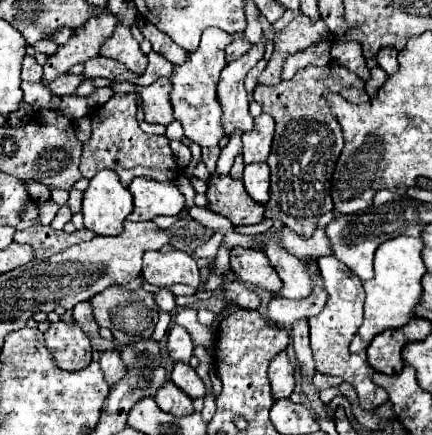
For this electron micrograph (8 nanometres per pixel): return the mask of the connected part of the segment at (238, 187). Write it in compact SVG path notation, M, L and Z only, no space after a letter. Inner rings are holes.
M212 174L208 180L208 208L226 216L234 226L258 224L264 220L264 204L250 198L242 180Z

